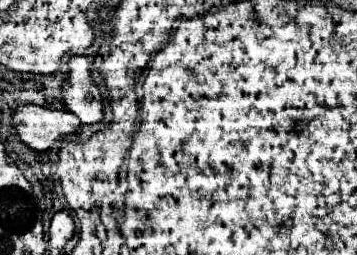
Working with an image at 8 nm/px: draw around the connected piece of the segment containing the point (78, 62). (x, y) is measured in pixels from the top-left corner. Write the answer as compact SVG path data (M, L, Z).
M88 57L70 59L70 75L62 87L62 95L70 113L78 115L82 123L100 123L104 119L102 93L92 81Z

